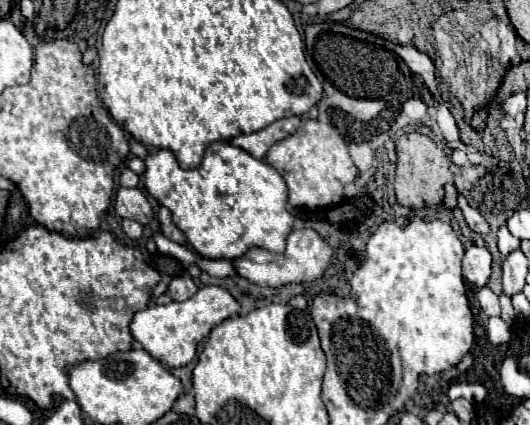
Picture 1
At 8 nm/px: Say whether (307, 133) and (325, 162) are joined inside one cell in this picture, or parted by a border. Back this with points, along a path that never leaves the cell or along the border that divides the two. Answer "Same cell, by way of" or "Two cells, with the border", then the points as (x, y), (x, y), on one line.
Same cell, by way of (320, 150)

